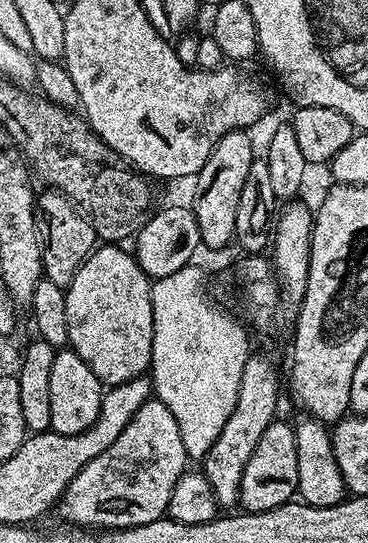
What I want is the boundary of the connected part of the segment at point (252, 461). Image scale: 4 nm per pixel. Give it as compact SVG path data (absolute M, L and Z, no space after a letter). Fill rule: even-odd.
M276 421L269 425L269 429L265 429L265 433L261 433L261 441L257 441L257 449L253 449L253 457L249 457L245 473L241 473L238 506L244 512L277 509L283 503L292 502L296 498L297 489L295 429L290 422Z

